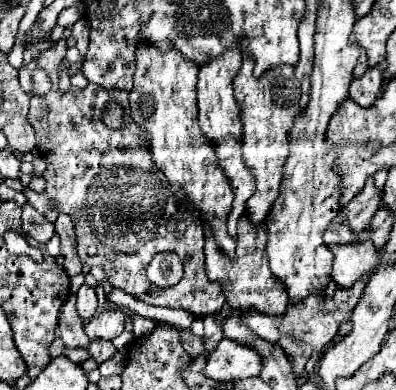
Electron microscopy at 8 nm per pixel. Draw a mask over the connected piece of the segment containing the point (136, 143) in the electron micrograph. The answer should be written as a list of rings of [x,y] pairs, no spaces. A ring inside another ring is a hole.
[[[43,50],[37,58],[33,58],[29,64],[23,64],[19,68],[19,84],[25,92],[31,92],[31,72],[39,66],[45,68],[53,88],[45,96],[31,96],[29,102],[29,122],[35,128],[37,134],[37,148],[41,150],[43,158],[47,160],[47,168],[43,172],[43,178],[47,182],[47,188],[43,194],[35,194],[31,188],[25,190],[27,202],[41,212],[49,222],[55,222],[59,212],[65,212],[71,216],[75,222],[75,234],[77,234],[77,252],[81,260],[89,266],[101,266],[107,274],[107,280],[115,286],[121,288],[145,304],[153,306],[167,306],[167,308],[183,308],[193,312],[195,316],[205,316],[207,312],[215,312],[219,304],[225,304],[223,288],[219,282],[211,282],[205,272],[203,264],[203,230],[199,224],[199,212],[189,206],[187,202],[175,200],[175,194],[171,190],[169,180],[165,174],[155,166],[151,158],[151,148],[145,140],[145,132],[131,120],[129,114],[129,92],[125,90],[105,90],[93,83],[88,83],[85,90],[69,90],[69,92],[59,92],[57,88],[57,68],[59,62],[65,58],[65,54],[49,54],[49,50]],[[109,100],[117,100],[125,108],[125,124],[121,130],[109,130],[101,122],[101,112]],[[49,202],[57,202],[57,208],[49,208]],[[171,250],[175,252],[181,262],[185,264],[185,274],[177,286],[171,288],[159,288],[155,286],[147,274],[145,268],[151,262],[151,258],[157,252]]]

